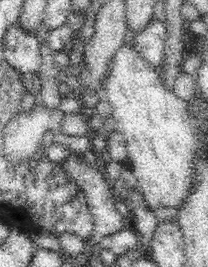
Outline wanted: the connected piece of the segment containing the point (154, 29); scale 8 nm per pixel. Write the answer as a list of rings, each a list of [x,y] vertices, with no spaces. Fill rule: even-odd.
[[[154,16],[150,19],[144,31],[136,33],[132,44],[135,50],[153,70],[159,70],[165,59],[167,29],[165,22],[160,22]]]

